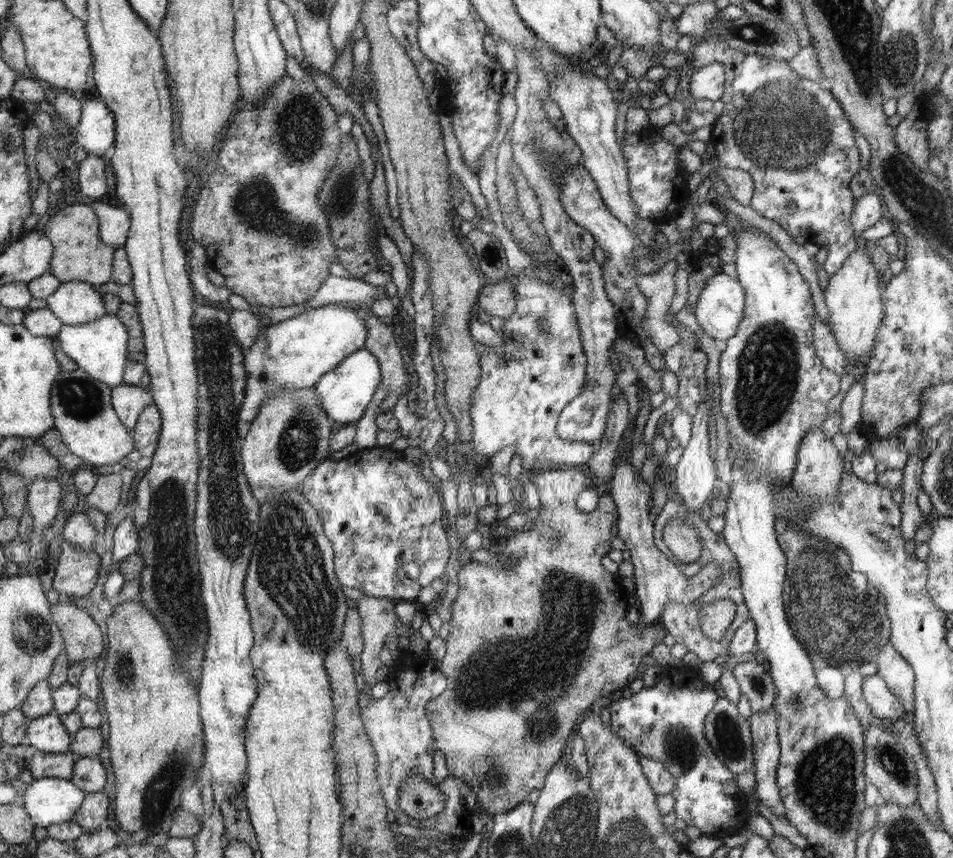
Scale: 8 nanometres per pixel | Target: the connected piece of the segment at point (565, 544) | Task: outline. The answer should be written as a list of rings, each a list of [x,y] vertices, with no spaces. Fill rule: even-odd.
[[[568,467],[566,470],[538,470],[523,480],[526,485],[528,482],[533,482],[539,488],[540,516],[538,516],[538,520],[533,520],[533,525],[529,529],[501,530],[497,536],[494,536],[495,544],[499,544],[501,541],[505,542],[505,547],[501,553],[497,554],[497,558],[502,560],[506,556],[514,555],[517,559],[511,572],[502,568],[501,563],[488,565],[472,560],[458,569],[459,594],[452,604],[451,627],[443,641],[446,643],[446,654],[438,662],[440,670],[446,675],[448,684],[446,690],[440,696],[430,700],[426,708],[426,716],[433,729],[436,749],[444,754],[449,772],[454,778],[462,779],[472,788],[476,794],[477,802],[486,809],[488,815],[512,811],[526,801],[528,792],[540,791],[544,788],[546,776],[551,772],[552,765],[560,760],[562,750],[566,746],[566,738],[572,734],[580,714],[584,714],[592,706],[594,700],[607,699],[612,692],[620,693],[622,686],[628,684],[630,676],[634,676],[634,672],[638,670],[638,664],[642,662],[642,658],[649,656],[655,642],[662,642],[663,636],[668,633],[667,629],[657,622],[653,629],[656,631],[656,638],[642,638],[643,632],[636,628],[636,623],[626,620],[626,592],[624,592],[622,584],[618,582],[616,574],[606,572],[604,566],[600,564],[602,556],[608,554],[612,549],[610,539],[617,536],[617,522],[620,514],[617,512],[616,502],[612,502],[612,498],[606,496],[599,489],[597,490],[598,504],[595,510],[580,512],[576,507],[576,500],[580,496],[580,492],[592,488],[592,482],[594,482],[588,474],[584,474],[584,467]]]

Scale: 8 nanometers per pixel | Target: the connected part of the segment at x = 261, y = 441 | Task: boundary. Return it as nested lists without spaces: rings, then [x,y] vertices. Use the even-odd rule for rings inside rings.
[[[316,387],[279,388],[269,397],[253,420],[245,436],[245,446],[241,448],[245,476],[260,505],[275,495],[295,490],[328,458],[328,438],[332,438],[332,430],[334,420],[321,407]]]

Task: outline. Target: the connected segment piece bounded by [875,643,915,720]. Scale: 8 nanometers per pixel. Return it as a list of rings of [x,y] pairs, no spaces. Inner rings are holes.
[[[886,643],[876,655],[876,675],[881,676],[905,705],[906,716],[914,718],[915,672],[911,664],[892,646]]]

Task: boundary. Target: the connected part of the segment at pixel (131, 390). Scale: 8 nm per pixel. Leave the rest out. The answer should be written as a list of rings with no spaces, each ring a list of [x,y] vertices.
[[[123,383],[114,387],[112,391],[112,403],[117,415],[132,432],[141,416],[141,412],[153,403],[152,390],[141,385]]]

